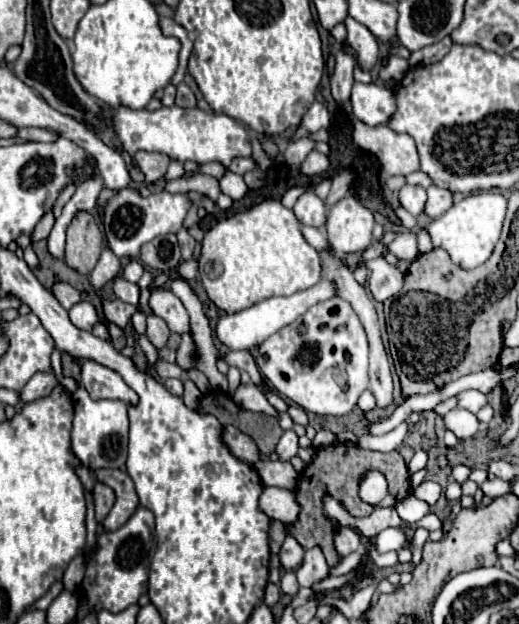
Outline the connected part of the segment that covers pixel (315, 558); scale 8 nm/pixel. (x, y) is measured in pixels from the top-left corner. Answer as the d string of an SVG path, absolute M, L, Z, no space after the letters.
M318 547L308 549L304 555L304 563L296 569L298 583L304 587L312 587L314 583L326 579L330 575L330 565L326 563L322 551Z

